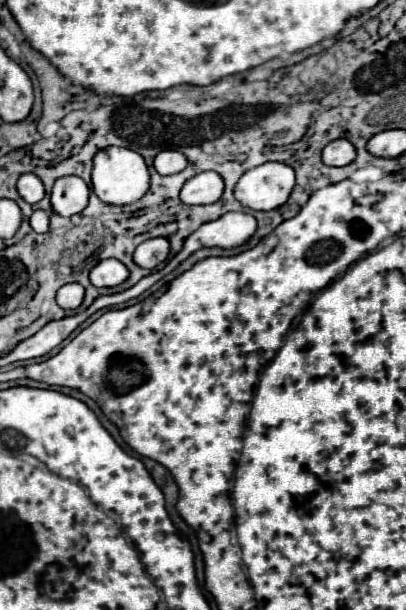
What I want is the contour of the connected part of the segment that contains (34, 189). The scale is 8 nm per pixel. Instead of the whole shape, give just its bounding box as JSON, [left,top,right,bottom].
[17,173,45,203]

